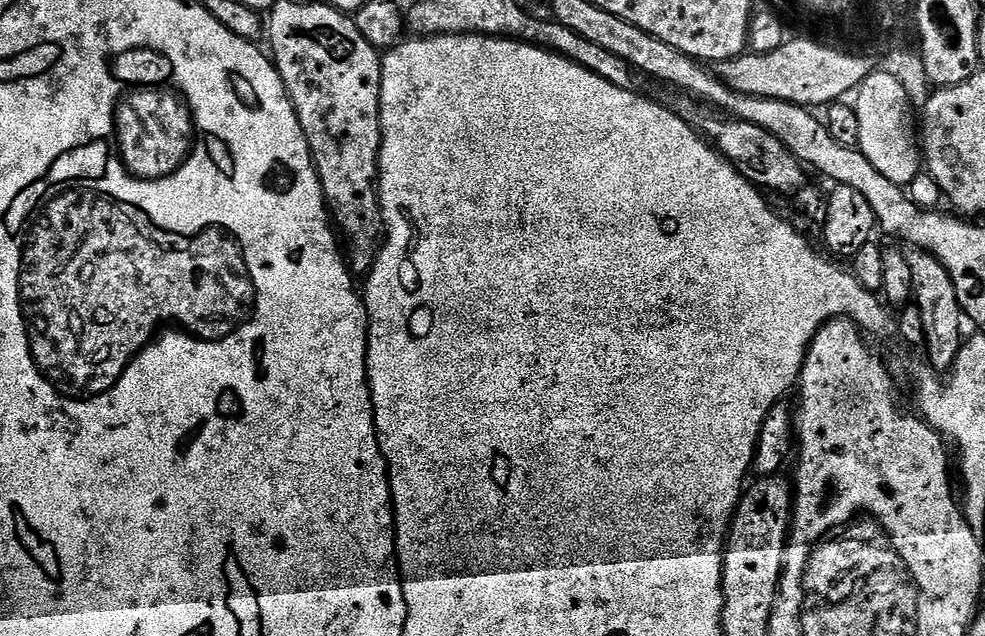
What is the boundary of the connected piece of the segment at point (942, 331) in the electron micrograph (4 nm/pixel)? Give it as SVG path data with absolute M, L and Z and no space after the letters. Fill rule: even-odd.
M909 247L904 252L906 262L910 262L910 278L914 306L920 311L920 321L924 327L923 347L928 348L927 363L937 370L951 369L956 363L962 347L960 331L966 325L966 317L958 302L958 290L942 262L937 256L923 252L920 248Z

